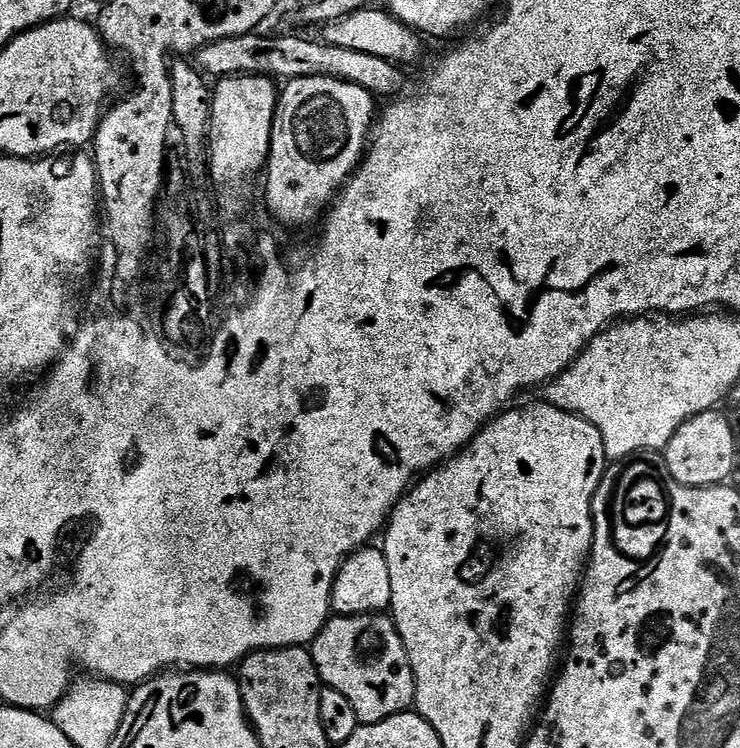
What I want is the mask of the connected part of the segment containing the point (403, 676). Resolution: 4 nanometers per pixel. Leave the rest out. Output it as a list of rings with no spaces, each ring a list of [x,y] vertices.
[[[333,615],[312,641],[310,651],[321,681],[350,701],[361,724],[377,724],[415,705],[416,683],[410,658],[391,615]]]

